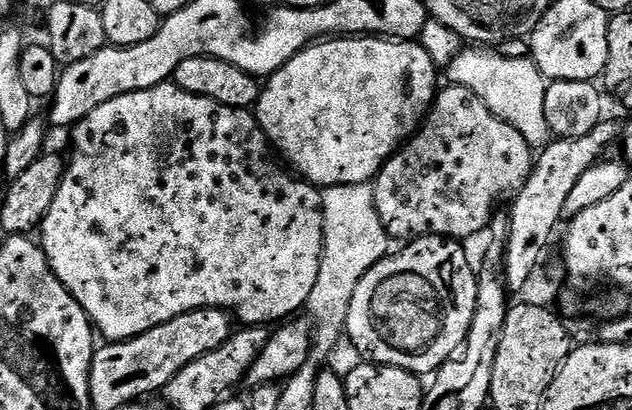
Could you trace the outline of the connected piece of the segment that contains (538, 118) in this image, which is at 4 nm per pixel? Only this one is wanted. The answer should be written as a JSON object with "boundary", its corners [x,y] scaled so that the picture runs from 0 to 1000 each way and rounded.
{"boundary":[[[741,120],[722,144],[720,200],[742,212],[750,229],[763,237],[775,276],[801,295],[845,363],[859,363],[870,346],[873,317],[864,295],[864,217],[867,202],[840,141],[815,144],[801,139],[778,120]]]}

